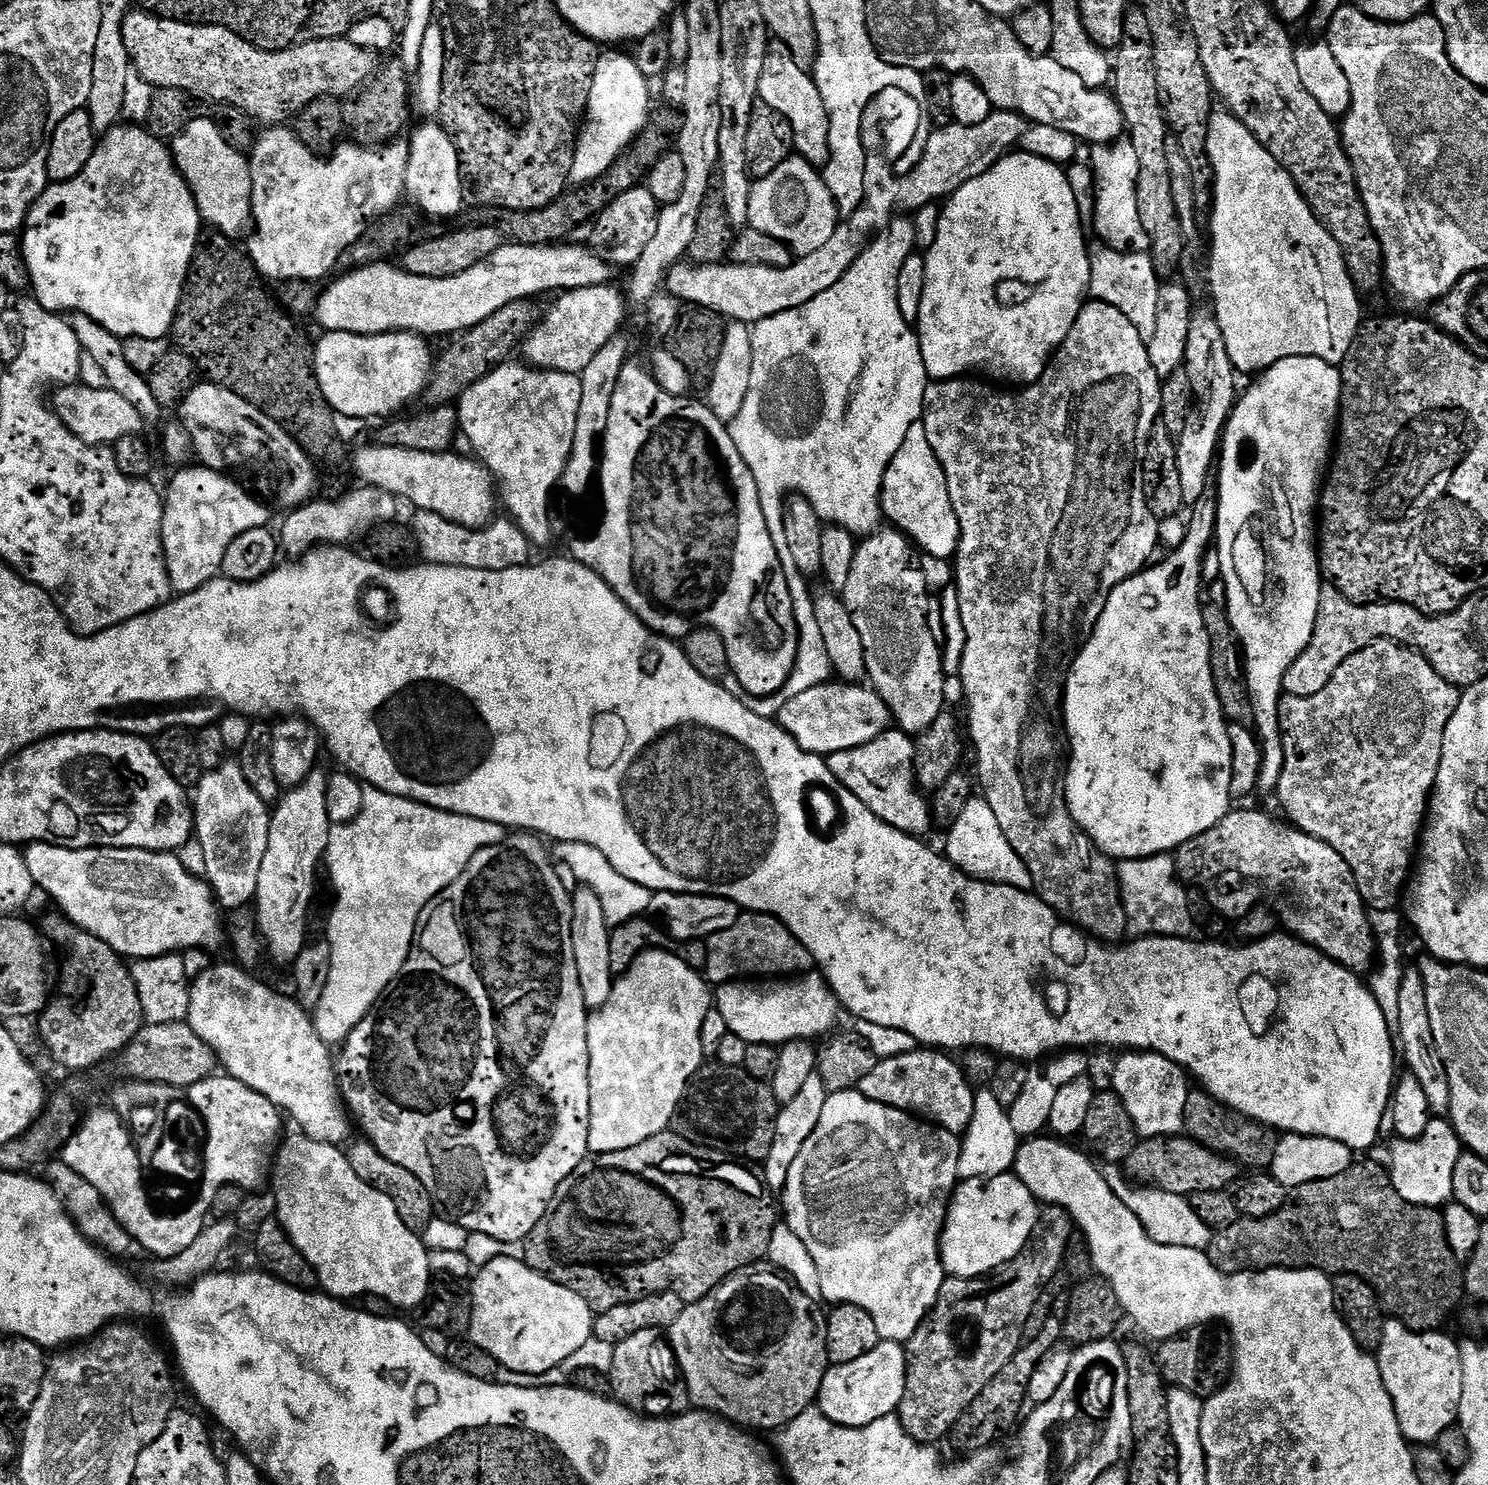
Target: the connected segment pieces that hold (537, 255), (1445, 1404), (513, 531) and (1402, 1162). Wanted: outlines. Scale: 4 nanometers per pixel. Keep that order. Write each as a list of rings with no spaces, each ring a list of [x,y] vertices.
[[[504,242],[498,250],[494,250],[494,254],[490,254],[490,258],[450,278],[422,278],[405,272],[403,267],[396,265],[395,268],[395,263],[392,262],[367,264],[364,268],[357,268],[358,275],[352,276],[351,279],[343,275],[339,277],[336,288],[332,288],[332,292],[324,298],[320,307],[320,319],[329,328],[348,328],[350,334],[363,336],[377,336],[383,332],[414,332],[417,336],[425,338],[448,335],[451,337],[453,334],[467,332],[469,328],[478,326],[478,322],[490,318],[490,314],[502,310],[502,306],[515,300],[540,298],[543,292],[559,293],[561,290],[608,284],[613,272],[608,261],[600,259],[591,247],[579,248],[572,243],[541,246]]]
[[[1389,1319],[1378,1349],[1382,1382],[1394,1402],[1400,1433],[1413,1445],[1431,1445],[1442,1430],[1457,1423],[1462,1399],[1464,1363],[1459,1343],[1443,1331],[1412,1332],[1405,1324]]]
[[[433,512],[415,513],[416,517],[410,521],[412,533],[416,535],[416,546],[421,556],[429,564],[445,564],[446,566],[462,566],[463,568],[477,568],[478,570],[510,570],[511,568],[525,567],[533,559],[534,545],[522,534],[522,530],[511,519],[493,519],[484,525],[483,528],[467,528],[461,524],[450,522]]]
[[[1434,1118],[1426,1126],[1426,1134],[1422,1134],[1422,1138],[1397,1139],[1395,1143],[1390,1148],[1393,1154],[1390,1175],[1394,1190],[1398,1190],[1398,1194],[1402,1194],[1402,1198],[1406,1198],[1406,1202],[1411,1204],[1443,1209],[1453,1199],[1454,1166],[1462,1153],[1461,1142],[1451,1123],[1444,1118]]]

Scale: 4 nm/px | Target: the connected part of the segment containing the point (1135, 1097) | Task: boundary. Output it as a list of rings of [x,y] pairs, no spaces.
[[[1128,1050],[1121,1056],[1124,1057],[1112,1072],[1110,1088],[1126,1106],[1137,1133],[1144,1138],[1181,1135],[1184,1132],[1186,1098],[1190,1091],[1187,1071],[1157,1052]]]

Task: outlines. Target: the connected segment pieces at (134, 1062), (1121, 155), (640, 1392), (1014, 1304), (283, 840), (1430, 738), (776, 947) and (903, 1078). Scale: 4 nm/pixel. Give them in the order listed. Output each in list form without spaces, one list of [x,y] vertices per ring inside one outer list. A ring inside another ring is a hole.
[[[178,1021],[167,1022],[165,1025],[145,1023],[124,1049],[123,1060],[129,1077],[155,1084],[169,1084],[178,1090],[192,1089],[198,1082],[213,1075],[218,1068],[216,1051],[206,1042],[202,1042],[202,1038],[194,1034],[187,1022]]]
[[[1124,138],[1093,152],[1096,153],[1090,159],[1090,167],[1096,178],[1095,235],[1119,252],[1148,252],[1148,235],[1138,216],[1138,154],[1134,154],[1132,141]]]
[[[661,1329],[641,1330],[638,1334],[618,1342],[613,1350],[613,1366],[610,1371],[612,1378],[611,1395],[619,1400],[626,1408],[649,1418],[663,1418],[665,1416],[680,1416],[689,1411],[690,1401],[688,1387],[684,1385],[684,1377],[680,1375],[680,1367],[676,1365],[676,1355],[667,1335]]]
[[[1051,1206],[1045,1207],[1043,1211],[1036,1217],[1036,1225],[1030,1234],[1030,1238],[1026,1242],[1026,1246],[1016,1257],[1012,1259],[1009,1264],[1005,1264],[1003,1268],[999,1269],[991,1278],[977,1278],[974,1280],[957,1280],[955,1278],[945,1279],[940,1296],[936,1299],[936,1307],[932,1309],[927,1320],[921,1324],[920,1329],[913,1334],[906,1342],[906,1351],[908,1354],[908,1373],[906,1374],[906,1390],[904,1397],[898,1409],[898,1415],[902,1426],[906,1430],[906,1434],[910,1434],[920,1444],[929,1446],[935,1445],[935,1440],[940,1440],[951,1433],[952,1428],[958,1422],[958,1418],[962,1418],[962,1414],[970,1406],[970,1402],[974,1402],[974,1398],[978,1398],[978,1394],[982,1394],[982,1390],[986,1390],[986,1385],[992,1381],[994,1374],[998,1374],[998,1370],[1002,1370],[1002,1366],[1006,1366],[1014,1358],[1014,1354],[1019,1352],[1022,1345],[1025,1343],[1024,1327],[1030,1318],[1030,1314],[1034,1310],[1034,1302],[1038,1302],[1038,1298],[1046,1290],[1048,1283],[1055,1277],[1061,1275],[1064,1264],[1064,1255],[1068,1252],[1068,1243],[1072,1240],[1072,1232],[1074,1233],[1074,1225],[1072,1222],[1072,1215],[1066,1211],[1065,1208],[1054,1208]],[[965,1320],[968,1324],[973,1324],[976,1327],[976,1345],[973,1346],[972,1352],[960,1352],[960,1344],[956,1341],[956,1324],[960,1324]]]
[[[314,770],[302,783],[289,788],[271,809],[270,842],[262,871],[258,874],[258,890],[254,901],[255,923],[263,947],[284,966],[291,965],[304,949],[308,932],[308,907],[316,892],[316,867],[321,867],[328,851],[328,815],[326,786],[328,776]]]
[[[1375,640],[1370,646],[1358,650],[1358,654],[1346,658],[1346,662],[1342,662],[1342,666],[1338,666],[1338,670],[1334,670],[1334,678],[1330,678],[1328,685],[1322,690],[1318,690],[1318,694],[1313,696],[1281,695],[1280,733],[1284,747],[1284,769],[1278,789],[1280,804],[1288,811],[1289,818],[1287,817],[1287,819],[1301,832],[1326,842],[1326,846],[1330,846],[1334,850],[1338,850],[1338,854],[1342,854],[1342,858],[1356,875],[1356,885],[1362,894],[1364,903],[1371,910],[1390,911],[1395,909],[1400,895],[1403,892],[1405,895],[1406,885],[1409,883],[1410,873],[1414,868],[1414,857],[1418,852],[1418,841],[1422,836],[1428,802],[1436,787],[1438,766],[1442,762],[1442,742],[1446,734],[1446,726],[1450,726],[1450,718],[1454,718],[1454,710],[1458,710],[1461,695],[1461,689],[1457,688],[1455,684],[1446,682],[1446,678],[1442,678],[1442,674],[1438,674],[1438,670],[1434,670],[1434,666],[1430,666],[1430,662],[1421,652],[1416,652],[1413,648],[1406,648],[1394,640]]]
[[[767,914],[741,915],[737,924],[708,937],[706,943],[708,957],[703,971],[716,986],[741,978],[792,978],[814,968],[810,950],[802,946],[798,937],[781,920]]]
[[[917,1050],[885,1060],[877,1059],[874,1070],[862,1078],[858,1090],[874,1102],[911,1112],[951,1132],[967,1133],[976,1109],[976,1092],[964,1076],[961,1065],[948,1056],[951,1055],[940,1050]]]

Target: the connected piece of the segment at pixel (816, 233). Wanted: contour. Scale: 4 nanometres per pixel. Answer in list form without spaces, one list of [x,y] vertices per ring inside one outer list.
[[[799,154],[788,157],[778,170],[766,176],[761,176],[751,185],[749,194],[749,225],[763,235],[768,235],[777,242],[782,243],[793,257],[799,258],[806,254],[814,254],[814,250],[822,250],[830,238],[834,238],[834,230],[841,223],[842,215],[836,209],[836,200],[833,189],[829,188],[827,179],[818,173],[817,165],[811,164]]]

